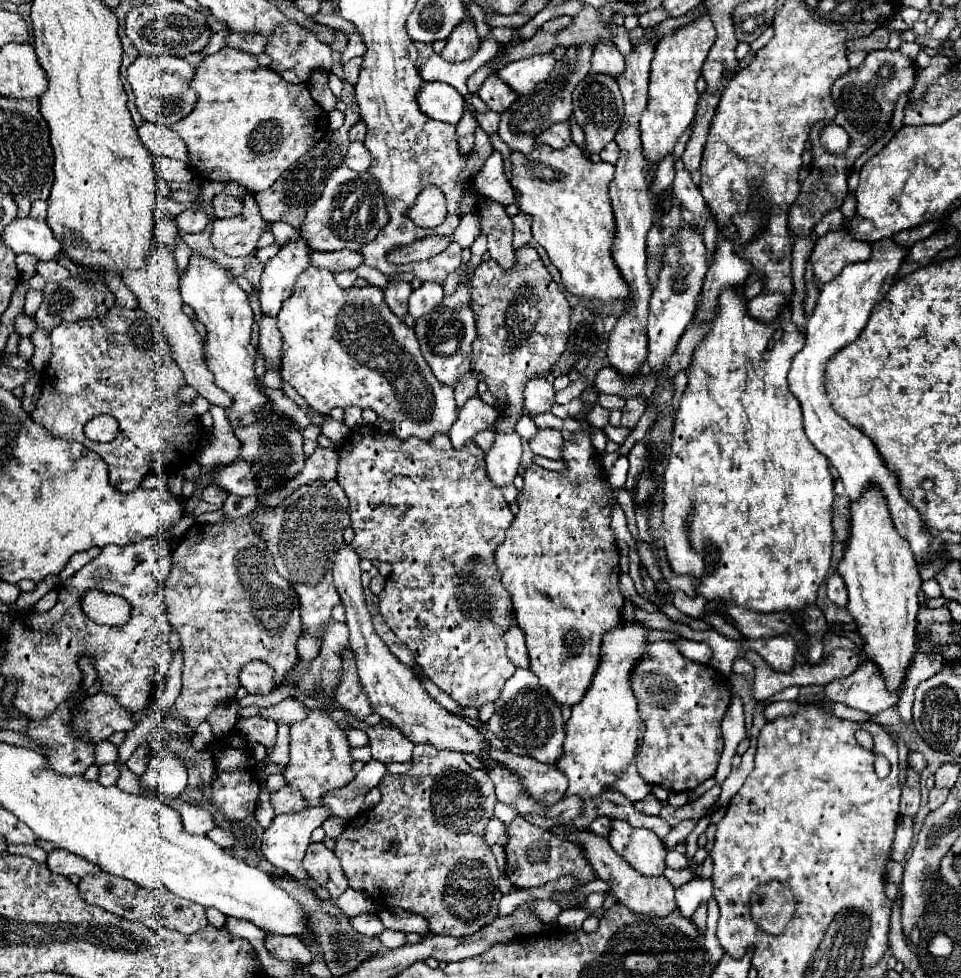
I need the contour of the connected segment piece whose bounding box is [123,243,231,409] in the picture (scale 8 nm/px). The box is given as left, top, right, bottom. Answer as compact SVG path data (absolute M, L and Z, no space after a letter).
M159 243L151 251L153 251L151 259L147 261L147 265L143 269L123 273L123 283L135 293L139 307L145 313L149 313L153 319L157 319L159 325L163 327L163 335L171 347L173 359L177 361L177 365L181 367L181 371L185 375L187 385L197 389L197 393L201 397L205 397L209 403L215 403L215 405L227 409L227 401L231 401L231 397L227 397L219 387L213 385L213 377L211 377L211 373L207 373L207 365L203 365L203 337L195 331L191 319L181 311L183 299L179 295L179 275L177 275L175 257L167 247L163 247Z

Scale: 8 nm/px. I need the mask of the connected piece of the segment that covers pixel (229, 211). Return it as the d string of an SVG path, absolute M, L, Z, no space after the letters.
M225 191L219 193L219 195L215 195L213 201L211 201L211 205L213 205L213 213L215 213L217 219L235 217L235 215L239 215L241 209L243 209L243 203L241 203L239 199L233 199L233 197L227 195Z

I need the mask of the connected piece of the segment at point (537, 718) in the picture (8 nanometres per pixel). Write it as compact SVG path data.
M517 669L513 677L507 679L499 699L495 701L495 713L485 725L515 755L533 757L541 763L553 763L563 751L561 745L565 729L561 719L561 707L555 705L551 697L547 697L547 691L539 685L537 677L529 669Z

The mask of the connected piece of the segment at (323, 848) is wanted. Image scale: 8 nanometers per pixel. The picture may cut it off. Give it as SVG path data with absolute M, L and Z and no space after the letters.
M311 843L307 847L303 869L307 871L309 879L327 889L333 899L347 889L347 877L341 869L341 863L325 843Z

